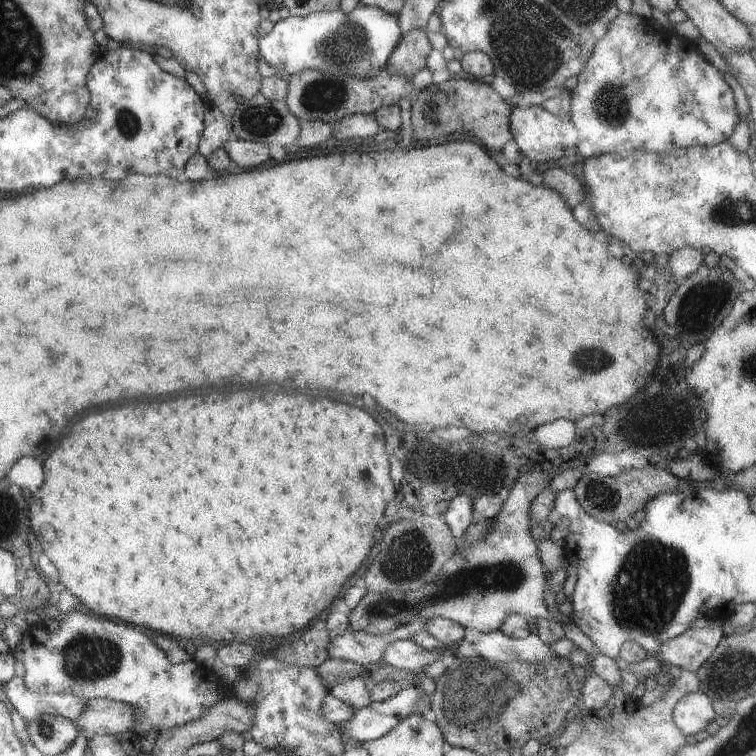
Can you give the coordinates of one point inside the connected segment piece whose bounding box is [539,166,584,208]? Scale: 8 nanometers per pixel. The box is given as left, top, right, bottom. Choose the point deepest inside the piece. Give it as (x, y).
(557, 178)

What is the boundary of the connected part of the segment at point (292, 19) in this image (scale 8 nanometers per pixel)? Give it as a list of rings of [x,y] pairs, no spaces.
[[[358,3],[353,10],[346,14],[337,8],[303,17],[289,15],[277,21],[265,36],[259,38],[258,51],[261,58],[276,69],[275,75],[279,74],[279,69],[286,70],[289,76],[293,76],[305,68],[319,70],[319,72],[323,70],[329,72],[329,68],[347,68],[347,76],[351,76],[355,72],[362,72],[362,77],[365,78],[365,76],[377,74],[377,70],[381,70],[385,66],[387,58],[397,46],[401,35],[402,32],[399,30],[395,14],[385,14],[379,8]]]

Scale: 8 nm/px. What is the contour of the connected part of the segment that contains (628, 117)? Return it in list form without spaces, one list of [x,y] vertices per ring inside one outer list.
[[[619,13],[612,20],[576,76],[576,86],[569,91],[568,121],[578,132],[574,153],[579,158],[599,156],[603,152],[665,152],[665,148],[673,146],[714,145],[726,141],[737,124],[731,88],[721,71],[699,53],[695,41],[667,28],[656,29],[631,13]]]

